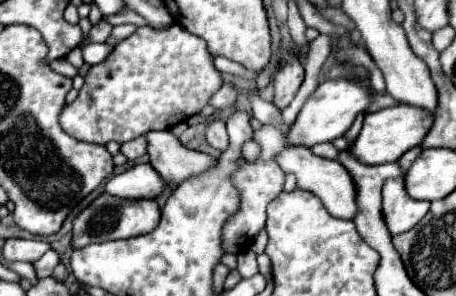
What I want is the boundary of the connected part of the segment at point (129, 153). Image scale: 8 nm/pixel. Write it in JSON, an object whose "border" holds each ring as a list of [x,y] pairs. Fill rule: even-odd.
{"border":[[[136,137],[128,143],[122,143],[120,151],[128,157],[128,161],[134,161],[134,159],[142,157],[146,153],[146,137]]]}

